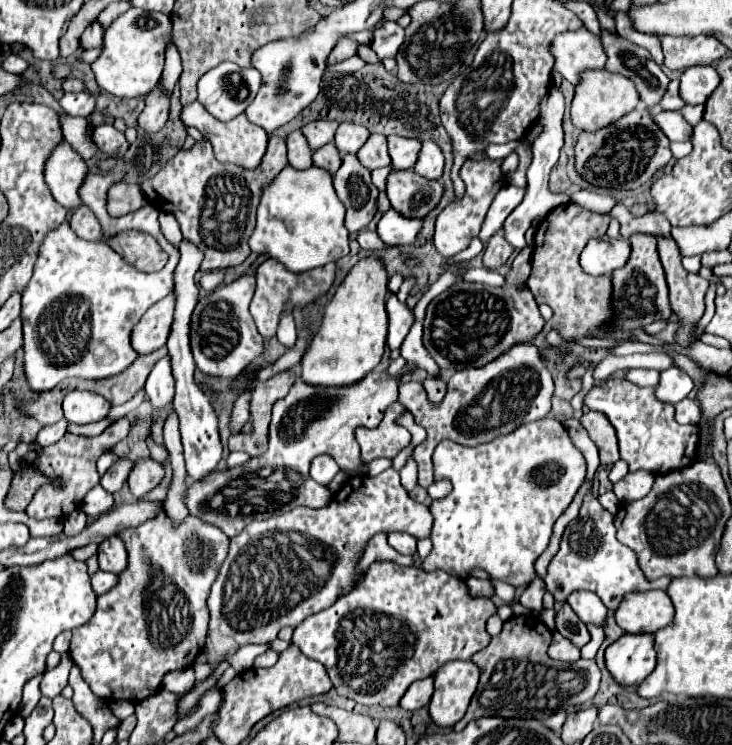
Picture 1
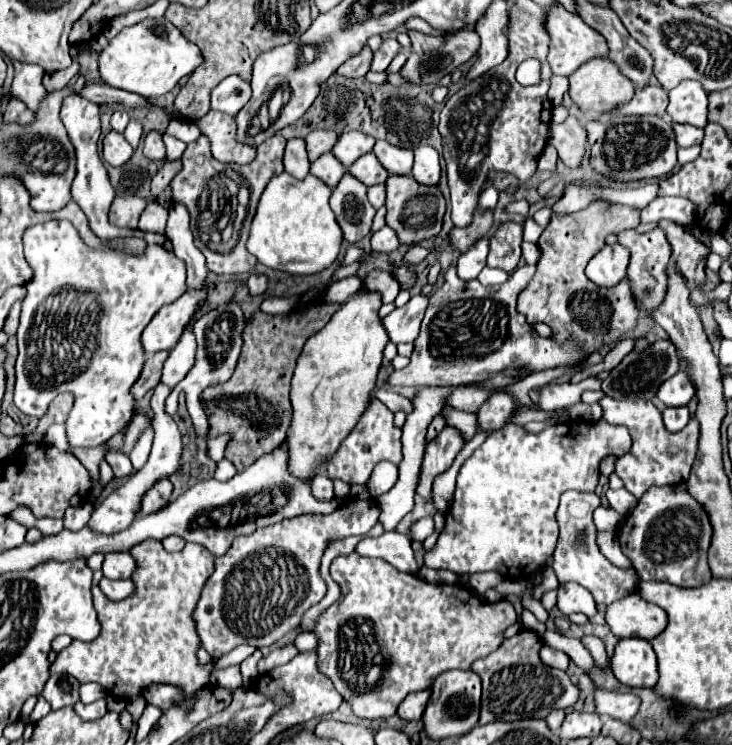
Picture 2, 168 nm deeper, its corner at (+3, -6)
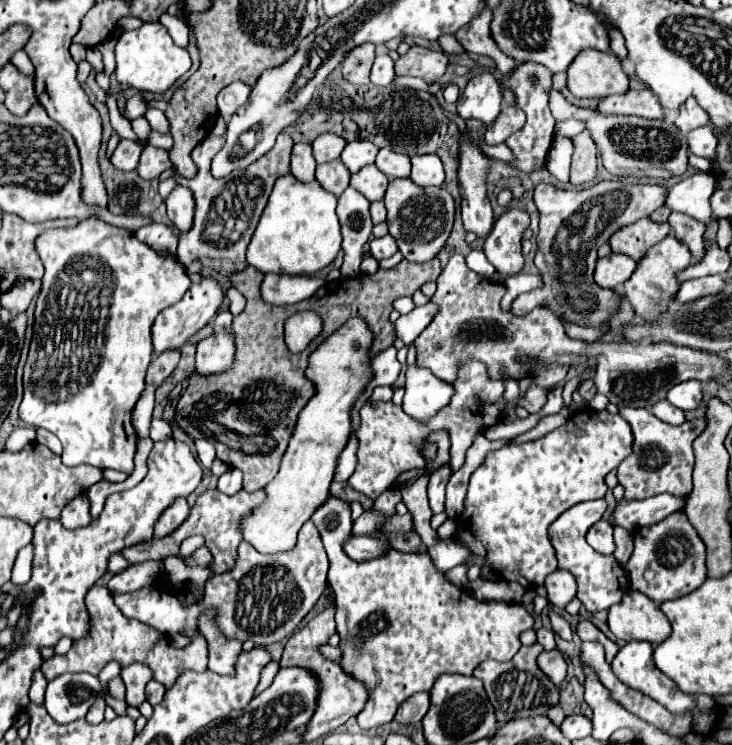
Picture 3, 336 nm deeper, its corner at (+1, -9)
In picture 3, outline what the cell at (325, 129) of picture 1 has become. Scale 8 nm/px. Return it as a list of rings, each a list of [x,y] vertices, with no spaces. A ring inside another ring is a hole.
[[[323,133],[313,141],[313,157],[319,165],[327,163],[327,161],[335,161],[335,159],[339,159],[345,145],[347,145],[347,141],[343,137]]]

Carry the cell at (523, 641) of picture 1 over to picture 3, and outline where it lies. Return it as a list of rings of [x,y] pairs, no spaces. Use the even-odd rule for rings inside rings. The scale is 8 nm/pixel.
[[[539,643],[529,645],[529,647],[521,647],[511,661],[507,661],[507,663],[483,661],[473,671],[473,675],[483,681],[483,687],[487,691],[489,701],[495,707],[495,715],[497,715],[499,723],[507,723],[513,717],[543,715],[543,713],[547,713],[549,707],[553,707],[553,705],[559,703],[559,691],[557,691],[557,687],[549,681],[549,677],[535,663],[537,655],[541,651],[543,651],[543,647]]]

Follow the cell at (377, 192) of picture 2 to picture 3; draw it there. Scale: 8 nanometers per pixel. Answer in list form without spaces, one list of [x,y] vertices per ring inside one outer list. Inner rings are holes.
[[[375,201],[375,203],[371,203],[371,219],[373,219],[373,225],[383,223],[385,217],[387,217],[387,211],[385,211],[383,201]]]

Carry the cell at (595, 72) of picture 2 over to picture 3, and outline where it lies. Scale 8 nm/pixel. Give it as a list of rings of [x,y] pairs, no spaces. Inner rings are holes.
[[[581,51],[567,69],[567,89],[575,97],[609,97],[625,93],[629,79],[613,53]]]

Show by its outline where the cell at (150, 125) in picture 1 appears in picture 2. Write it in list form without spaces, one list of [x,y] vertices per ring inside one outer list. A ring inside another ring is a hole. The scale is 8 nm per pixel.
[[[149,132],[143,140],[143,154],[151,160],[165,158],[165,144],[161,140],[161,132]]]

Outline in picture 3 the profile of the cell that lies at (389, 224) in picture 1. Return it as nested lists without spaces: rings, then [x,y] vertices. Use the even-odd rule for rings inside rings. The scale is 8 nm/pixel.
[[[385,235],[381,239],[373,239],[371,241],[371,255],[381,261],[381,259],[389,259],[393,253],[397,253],[397,243],[391,235]]]

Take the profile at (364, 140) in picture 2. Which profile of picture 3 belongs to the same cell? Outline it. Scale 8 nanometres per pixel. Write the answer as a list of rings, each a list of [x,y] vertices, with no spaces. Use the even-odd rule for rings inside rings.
[[[351,141],[347,143],[345,151],[341,153],[341,161],[347,165],[351,173],[357,173],[361,167],[375,163],[377,157],[377,147],[371,145],[369,141]]]

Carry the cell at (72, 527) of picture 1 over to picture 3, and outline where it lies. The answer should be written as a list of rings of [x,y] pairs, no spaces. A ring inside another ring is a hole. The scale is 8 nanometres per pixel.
[[[85,493],[77,495],[75,499],[71,499],[71,503],[67,503],[67,507],[61,511],[61,523],[67,529],[79,529],[91,523],[89,499]]]

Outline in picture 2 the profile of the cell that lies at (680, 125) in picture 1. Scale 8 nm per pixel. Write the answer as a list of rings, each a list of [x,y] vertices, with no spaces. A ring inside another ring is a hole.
[[[673,124],[673,132],[679,146],[693,146],[703,140],[703,130],[691,124]]]

